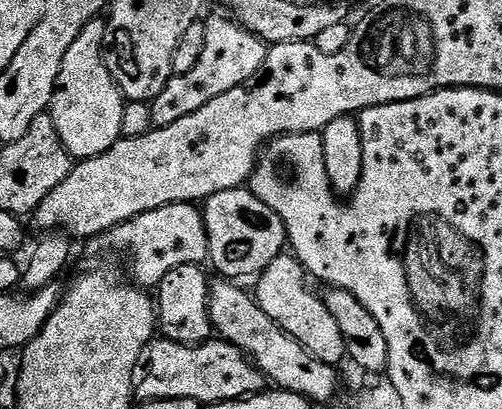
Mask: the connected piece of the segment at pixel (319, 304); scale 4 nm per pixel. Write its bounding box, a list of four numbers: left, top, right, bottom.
[254,253,346,367]

